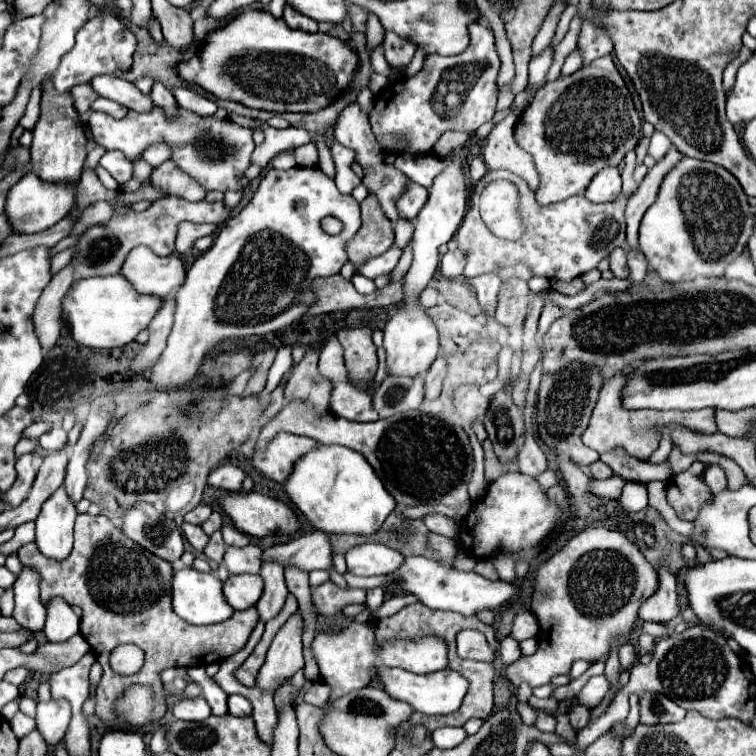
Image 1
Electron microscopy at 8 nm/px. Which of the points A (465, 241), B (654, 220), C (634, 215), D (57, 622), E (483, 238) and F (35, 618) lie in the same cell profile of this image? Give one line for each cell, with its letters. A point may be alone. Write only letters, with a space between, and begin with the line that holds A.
A E
B
C
D
F

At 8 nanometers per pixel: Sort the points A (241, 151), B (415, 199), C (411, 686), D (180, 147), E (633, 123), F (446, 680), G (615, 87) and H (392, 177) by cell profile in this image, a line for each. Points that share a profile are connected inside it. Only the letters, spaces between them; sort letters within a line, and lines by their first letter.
A D
B
C F
E G
H

